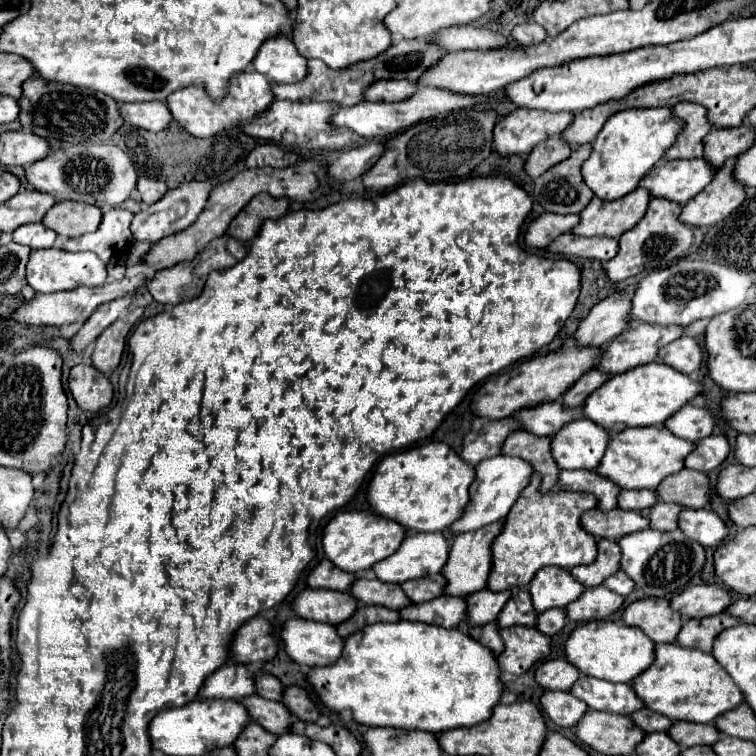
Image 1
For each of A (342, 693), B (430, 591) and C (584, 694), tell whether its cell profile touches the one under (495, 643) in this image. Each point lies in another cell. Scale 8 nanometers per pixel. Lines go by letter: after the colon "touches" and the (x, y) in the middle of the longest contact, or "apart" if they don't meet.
A: touches (480, 642)
B: apart
C: apart

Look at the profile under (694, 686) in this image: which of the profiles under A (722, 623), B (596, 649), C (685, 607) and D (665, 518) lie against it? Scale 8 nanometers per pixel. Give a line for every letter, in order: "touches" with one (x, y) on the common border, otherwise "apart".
A: touches (692, 648)
B: touches (650, 665)
C: apart
D: apart

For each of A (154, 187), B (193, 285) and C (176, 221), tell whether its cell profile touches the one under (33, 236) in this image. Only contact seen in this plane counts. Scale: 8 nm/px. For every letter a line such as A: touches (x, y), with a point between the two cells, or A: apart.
A: apart
B: apart
C: apart

